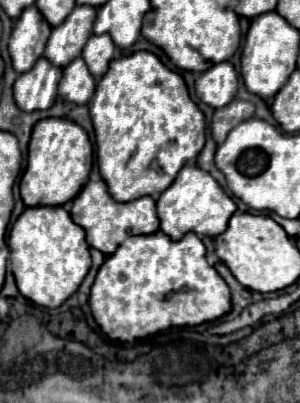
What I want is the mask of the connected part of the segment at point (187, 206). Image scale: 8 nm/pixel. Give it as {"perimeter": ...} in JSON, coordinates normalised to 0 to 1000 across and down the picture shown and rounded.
{"perimeter":[[[610,412],[583,452],[523,496],[537,571],[577,596],[603,596],[623,576],[650,576],[657,586],[730,586],[757,571],[757,551],[783,521],[783,501],[743,476],[723,447],[663,412]]]}

